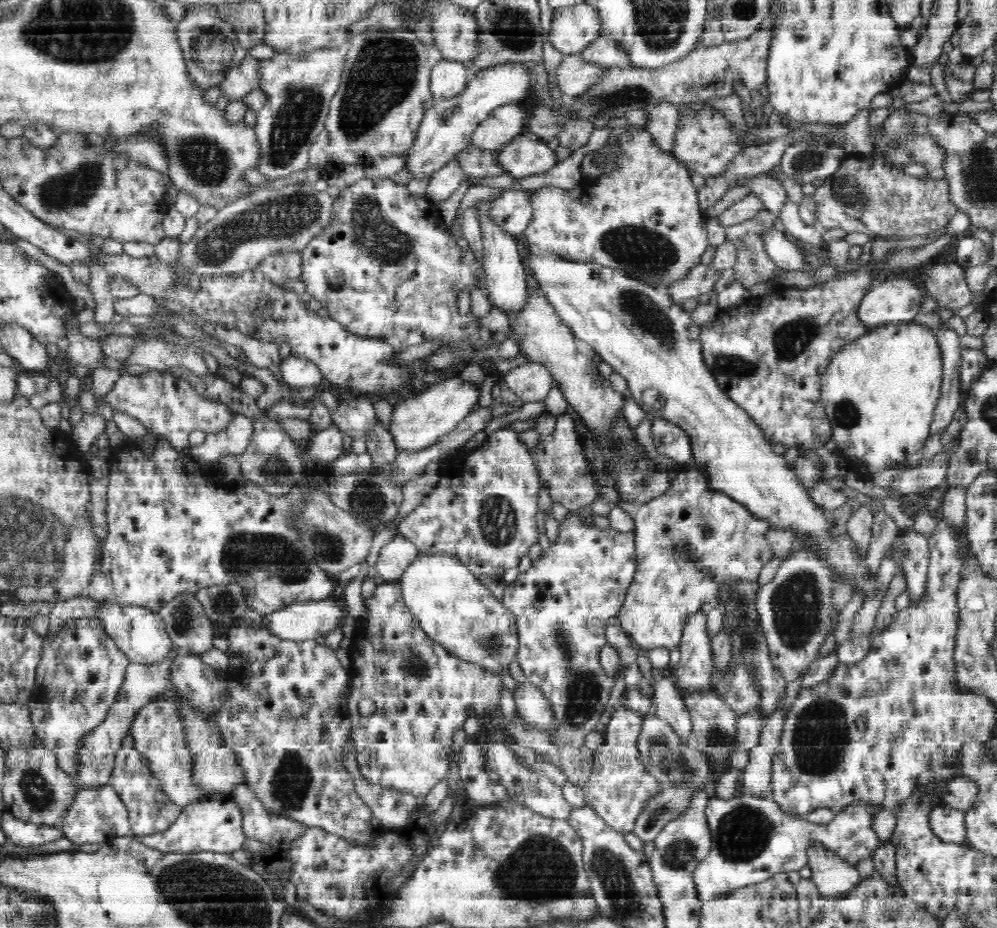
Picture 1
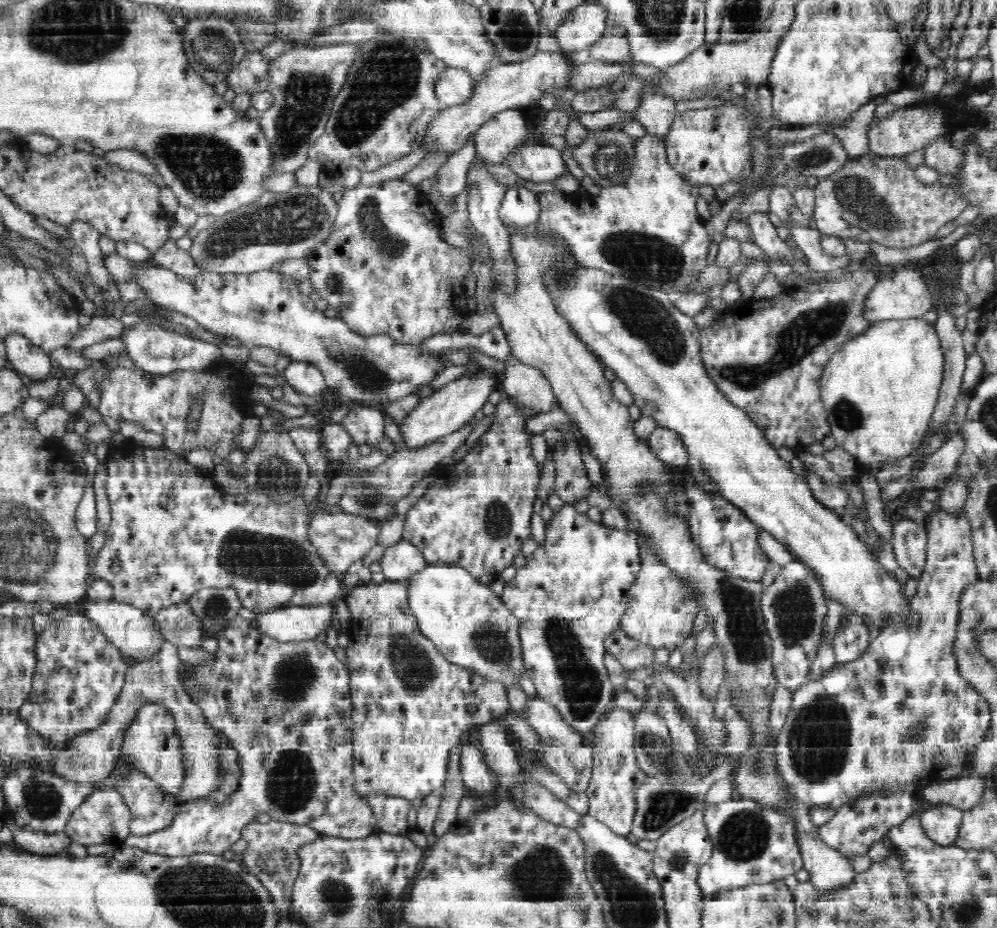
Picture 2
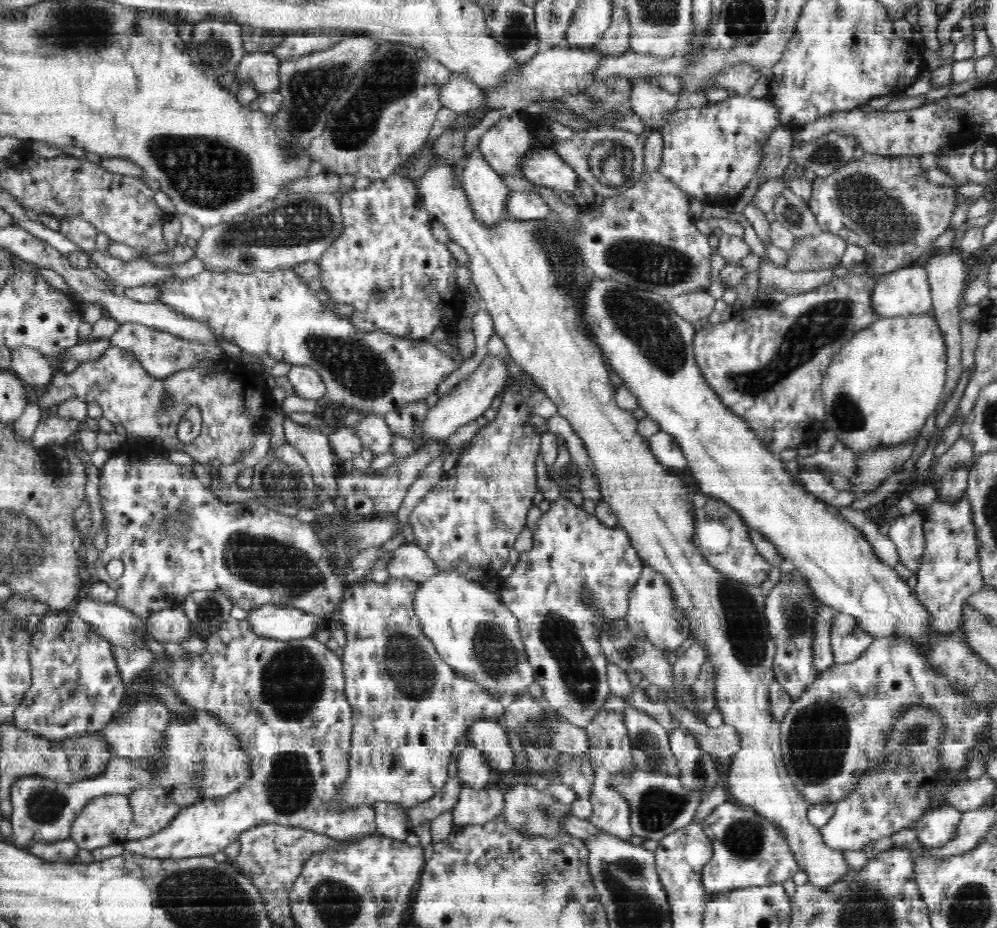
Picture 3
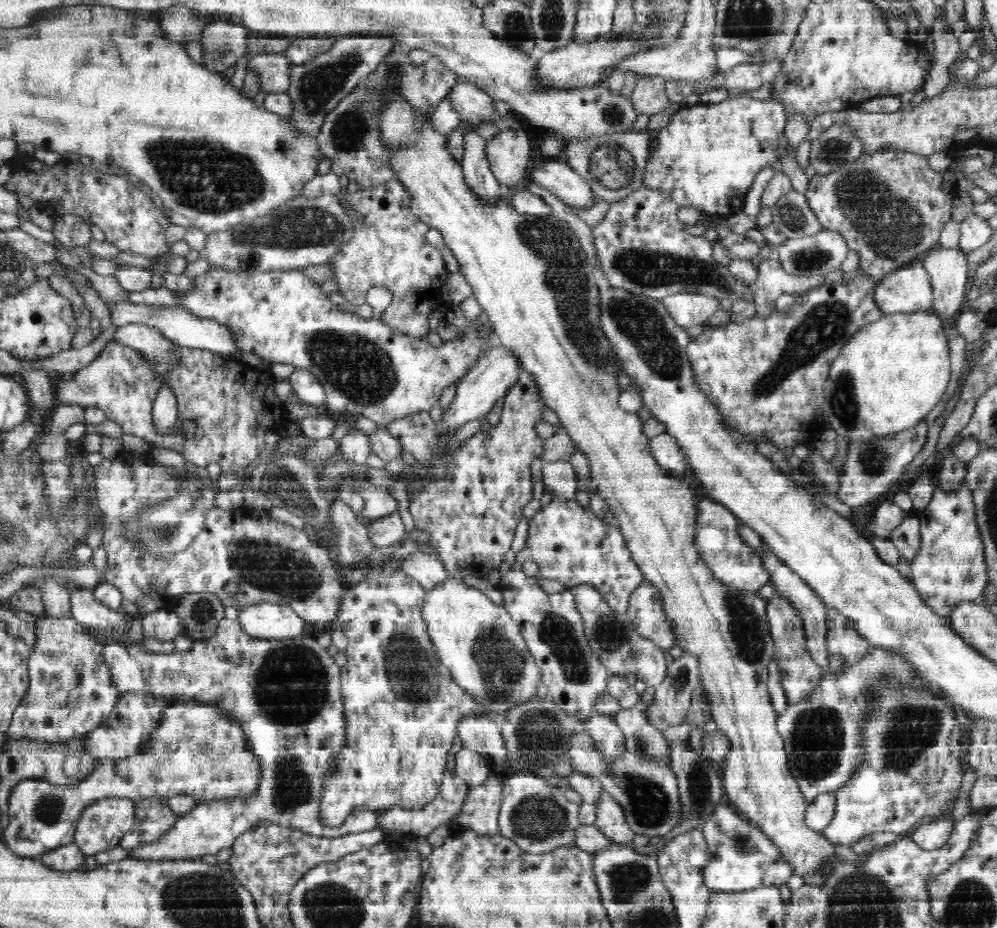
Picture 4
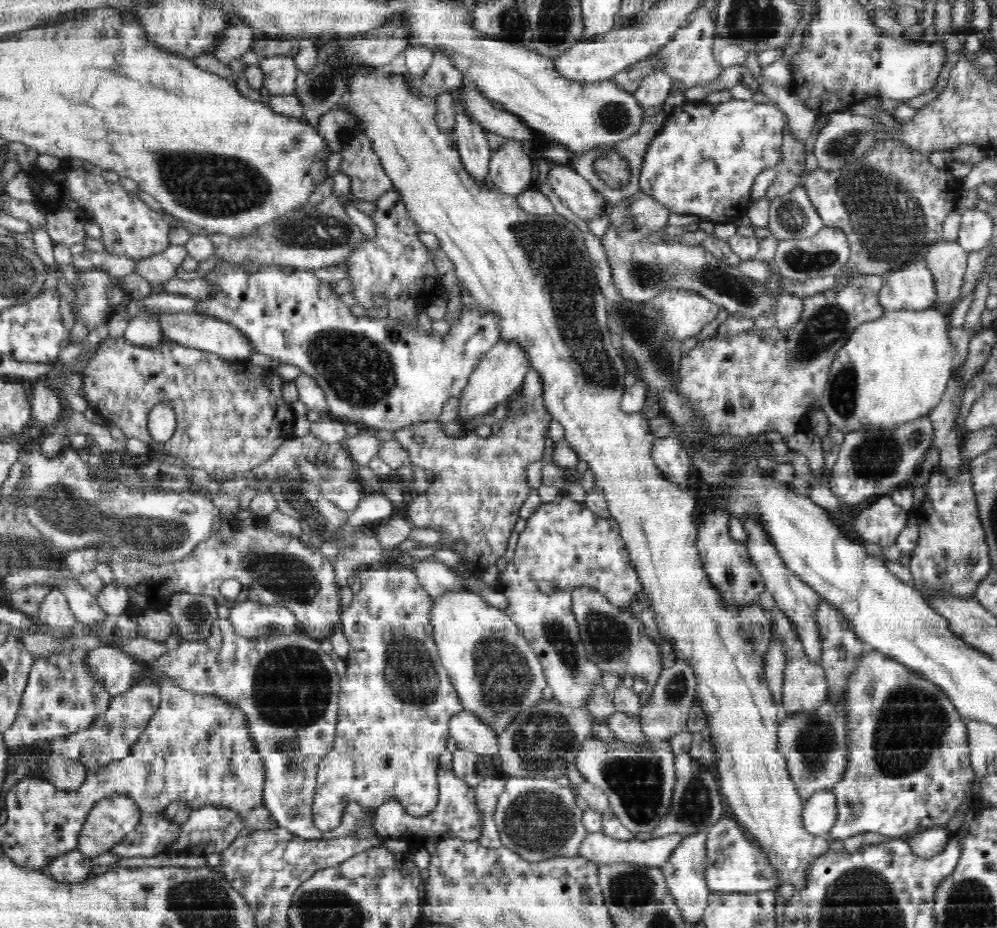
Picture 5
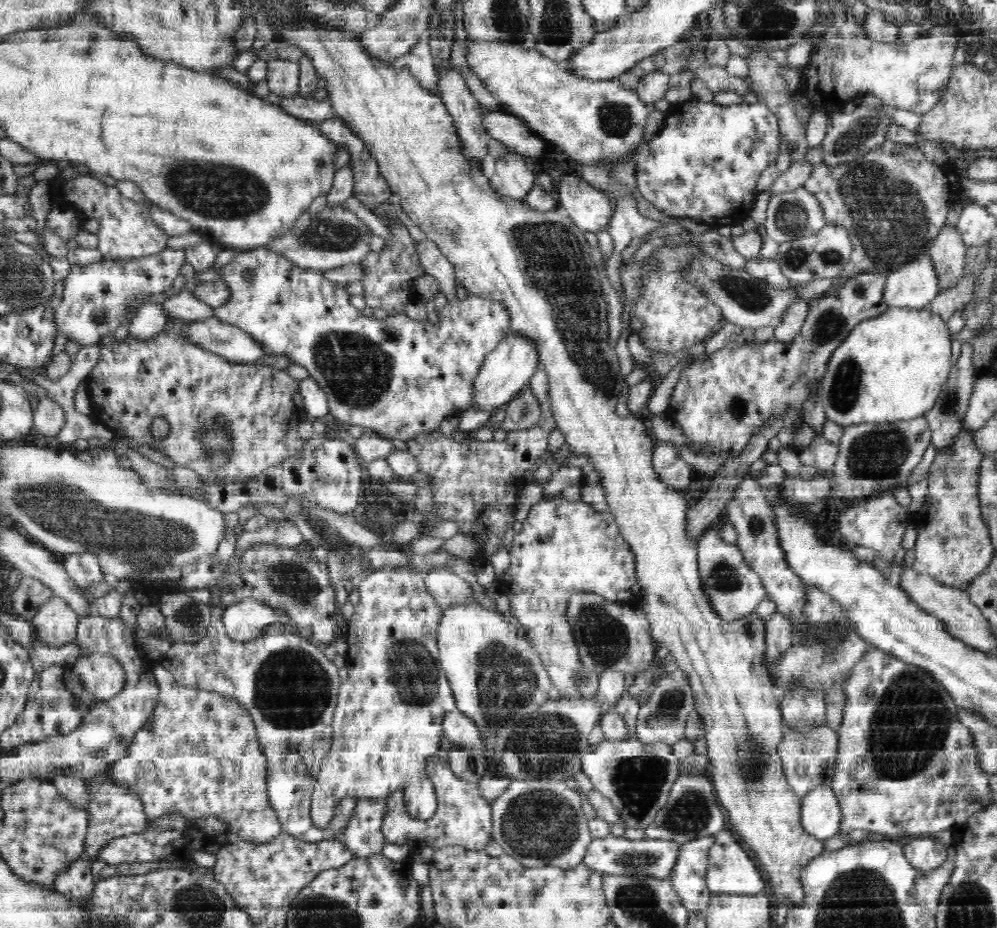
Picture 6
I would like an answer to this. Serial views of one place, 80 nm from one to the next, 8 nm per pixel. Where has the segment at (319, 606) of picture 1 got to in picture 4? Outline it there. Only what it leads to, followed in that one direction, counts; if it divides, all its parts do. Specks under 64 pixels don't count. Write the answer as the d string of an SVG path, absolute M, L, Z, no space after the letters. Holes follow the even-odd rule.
M273 603L254 604L239 610L237 620L244 633L260 639L300 638L306 620L288 605Z

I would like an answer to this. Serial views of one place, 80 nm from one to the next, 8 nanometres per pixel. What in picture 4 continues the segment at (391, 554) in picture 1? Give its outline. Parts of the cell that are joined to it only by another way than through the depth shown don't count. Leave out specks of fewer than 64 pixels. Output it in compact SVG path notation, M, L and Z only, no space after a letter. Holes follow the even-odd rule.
M417 552L402 559L399 571L420 583L425 593L451 577L436 555L424 552Z

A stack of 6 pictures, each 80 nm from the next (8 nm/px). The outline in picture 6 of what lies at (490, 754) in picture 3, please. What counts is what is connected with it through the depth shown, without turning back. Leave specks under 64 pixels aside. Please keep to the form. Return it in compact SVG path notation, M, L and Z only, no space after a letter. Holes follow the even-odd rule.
M457 709L444 715L443 733L454 746L476 750L482 754L485 751L479 728L476 728L471 718Z

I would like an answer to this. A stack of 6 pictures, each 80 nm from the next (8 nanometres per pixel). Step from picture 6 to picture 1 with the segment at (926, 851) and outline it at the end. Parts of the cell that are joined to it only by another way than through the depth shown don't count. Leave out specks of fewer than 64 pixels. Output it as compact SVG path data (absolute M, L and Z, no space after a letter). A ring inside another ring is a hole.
M939 804L931 809L930 825L931 831L939 836L940 841L971 846L965 824L965 811Z

